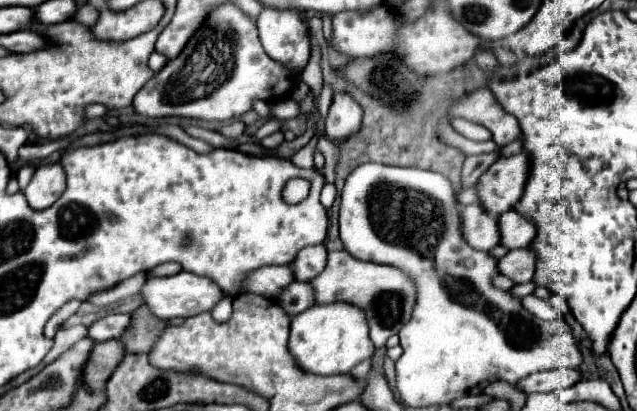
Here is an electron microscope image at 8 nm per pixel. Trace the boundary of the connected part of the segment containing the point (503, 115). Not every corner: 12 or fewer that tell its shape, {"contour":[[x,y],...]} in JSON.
{"contour":[[476,90],[450,108],[456,118],[482,124],[498,146],[520,138],[518,120],[492,90]]}

